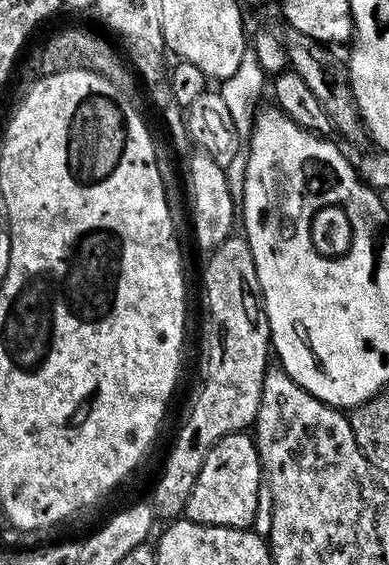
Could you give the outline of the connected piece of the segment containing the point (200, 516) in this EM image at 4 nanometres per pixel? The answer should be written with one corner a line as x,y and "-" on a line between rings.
249,433
230,434
222,438
212,448
204,460
204,468
196,480
196,488
186,505
185,517
196,524
205,526
223,526
233,530
245,530
253,527
258,518
258,505
264,502
264,458
258,455
258,446
250,439

